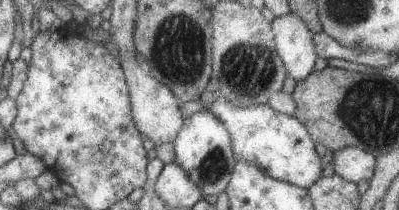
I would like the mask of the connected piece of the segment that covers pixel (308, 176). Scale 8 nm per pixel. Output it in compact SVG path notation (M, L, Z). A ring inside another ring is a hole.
M222 96L208 104L199 100L179 101L178 104L183 120L196 112L210 112L217 117L228 130L236 160L255 165L264 175L304 189L321 176L321 158L314 150L313 138L296 116L278 113L267 103L242 107L227 102Z

